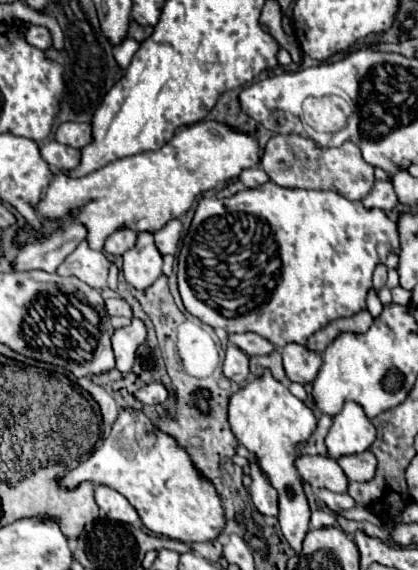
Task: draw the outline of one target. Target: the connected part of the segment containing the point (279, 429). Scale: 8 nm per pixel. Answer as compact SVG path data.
M269 370L261 376L247 382L229 398L229 426L237 440L259 458L261 470L267 474L269 482L279 492L279 524L283 536L291 544L291 548L299 554L301 544L309 532L309 504L305 492L301 488L301 478L295 470L295 458L299 456L297 444L307 440L315 430L317 418L315 414L301 402L297 396L289 392L289 388L275 380Z

